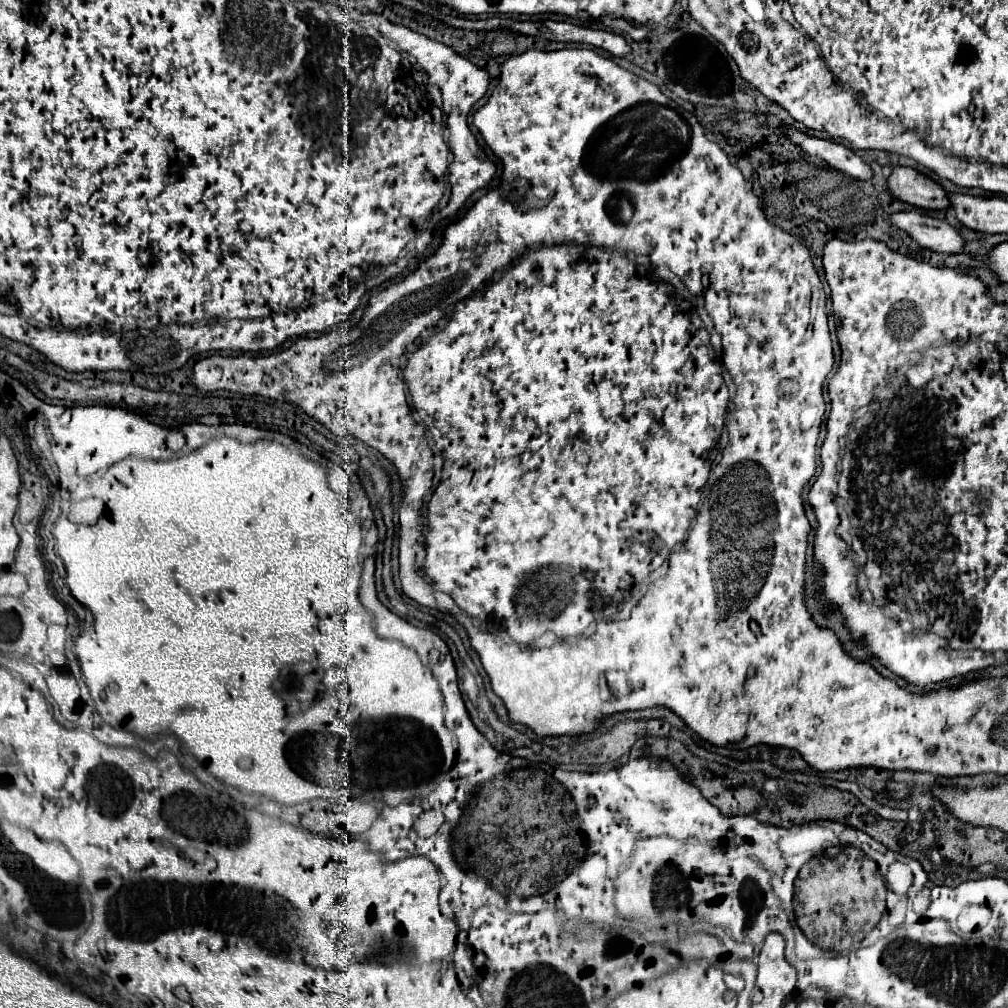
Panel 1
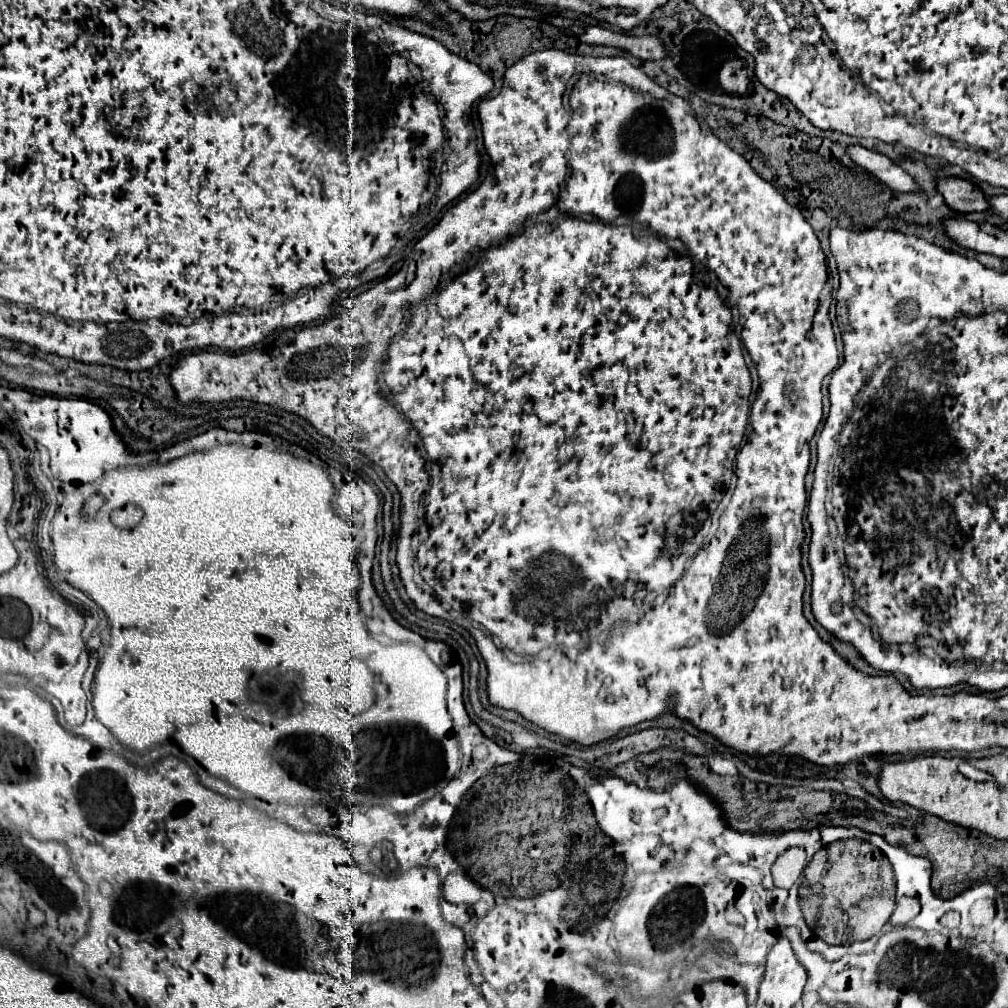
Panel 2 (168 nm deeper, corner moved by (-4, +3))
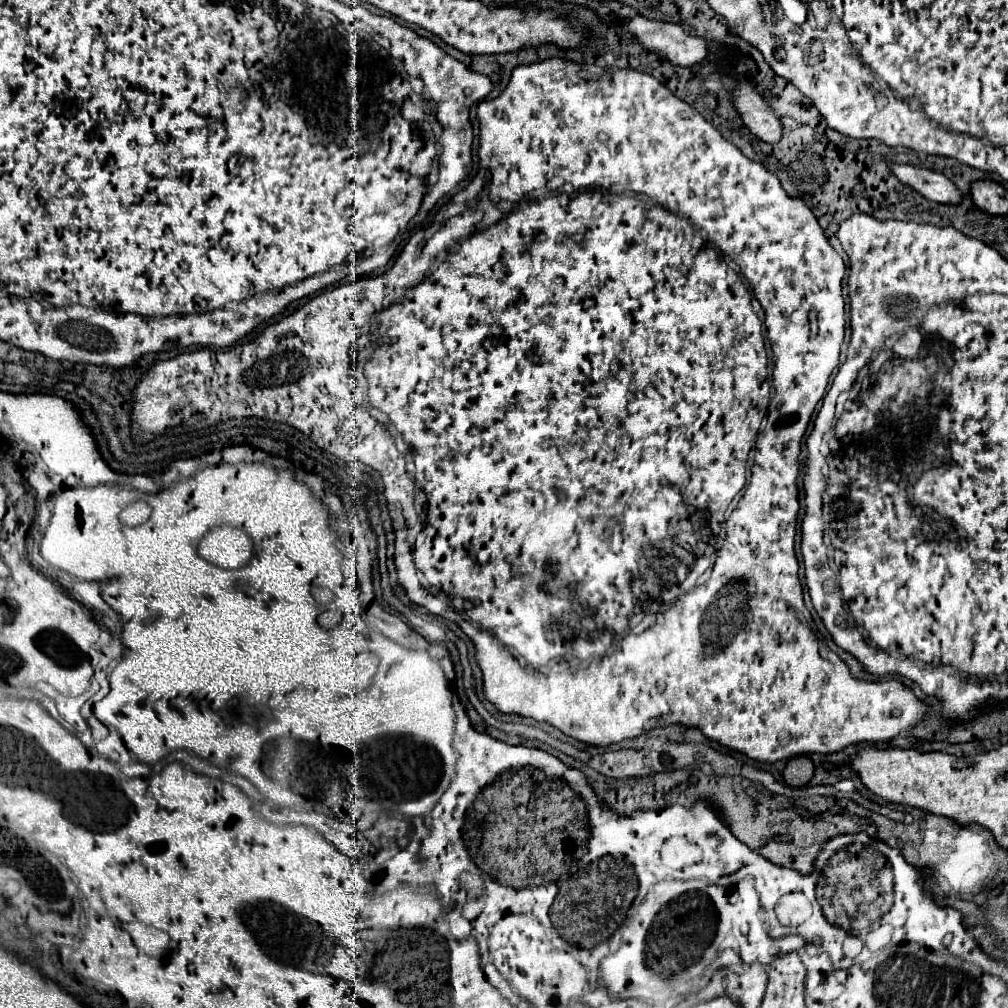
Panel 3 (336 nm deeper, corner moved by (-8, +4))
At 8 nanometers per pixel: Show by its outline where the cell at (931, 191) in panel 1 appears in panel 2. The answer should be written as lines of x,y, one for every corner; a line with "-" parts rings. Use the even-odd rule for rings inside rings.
938,178
936,190
944,198
944,202
960,214
966,212
984,212
986,210
986,198
982,190
962,178

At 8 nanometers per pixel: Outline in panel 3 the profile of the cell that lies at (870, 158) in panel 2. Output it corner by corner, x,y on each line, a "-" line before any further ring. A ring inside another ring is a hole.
892,163
890,169
898,175
898,179
912,189
916,189
920,195
924,195
930,201
936,203
952,203
958,205
962,203
962,193
958,187
942,173
924,169
924,167
914,167
914,165
896,165

